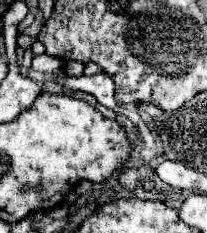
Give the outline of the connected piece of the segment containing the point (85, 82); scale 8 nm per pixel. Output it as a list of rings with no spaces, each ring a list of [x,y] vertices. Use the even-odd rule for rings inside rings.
[[[59,73],[59,75],[55,75],[55,83],[63,85],[69,91],[85,91],[85,93],[91,93],[107,109],[113,109],[113,111],[117,109],[117,103],[115,103],[115,97],[113,97],[115,85],[107,77],[107,73],[79,75],[79,77],[73,77],[73,75],[67,75],[67,73]]]

